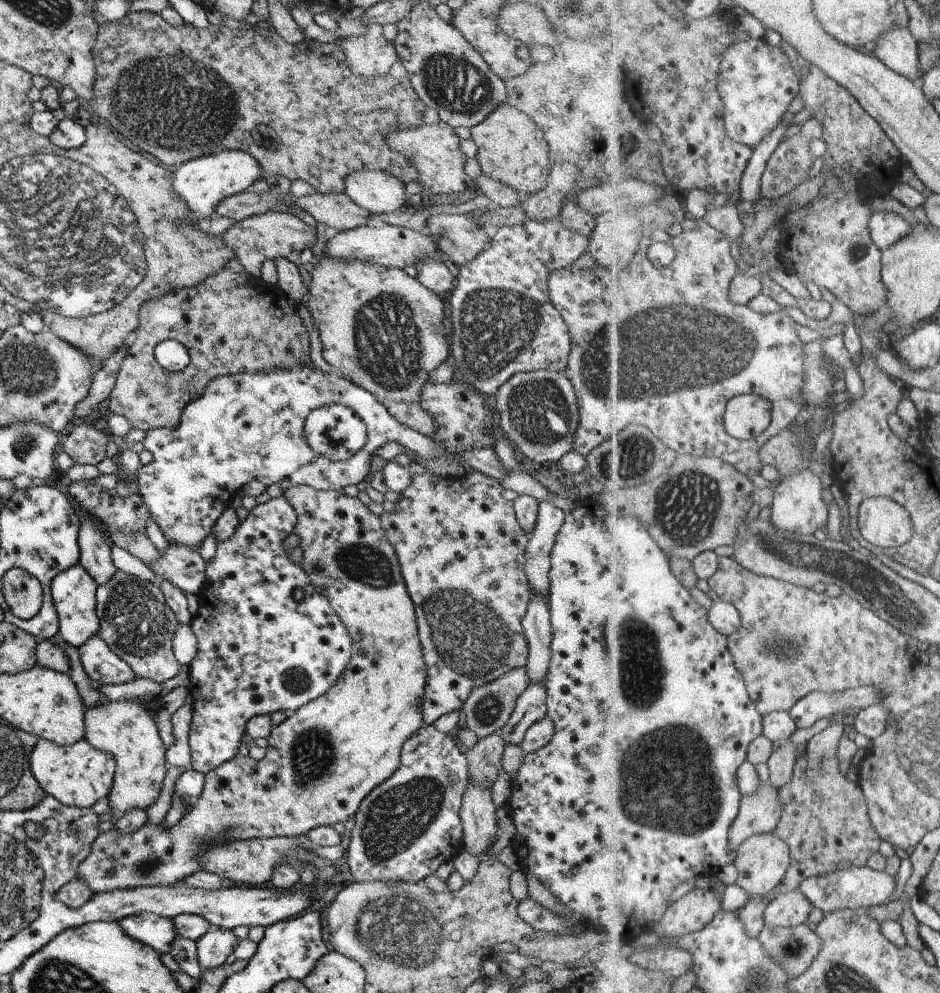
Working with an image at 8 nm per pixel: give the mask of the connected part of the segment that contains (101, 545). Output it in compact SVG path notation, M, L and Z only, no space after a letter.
M80 516L81 520L77 531L78 563L93 579L93 582L96 582L97 586L101 586L116 571L110 557L111 540L103 532L98 521L89 516Z

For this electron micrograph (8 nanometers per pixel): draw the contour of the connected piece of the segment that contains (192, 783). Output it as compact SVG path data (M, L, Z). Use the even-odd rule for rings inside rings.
M191 768L181 772L174 782L169 810L160 822L164 828L175 826L180 821L184 815L184 808L199 796L203 783L204 773L194 771Z

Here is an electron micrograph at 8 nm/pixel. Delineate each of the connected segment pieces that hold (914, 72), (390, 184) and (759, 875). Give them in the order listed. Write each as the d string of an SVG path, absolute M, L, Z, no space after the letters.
M896 27L885 33L870 47L870 51L891 70L920 82L922 78L920 44L909 27Z
M353 171L344 178L344 193L371 213L391 214L405 206L404 183L387 171Z
M774 832L750 836L743 841L736 853L734 863L739 871L737 886L741 888L741 893L744 896L767 896L784 879L791 864L789 843Z

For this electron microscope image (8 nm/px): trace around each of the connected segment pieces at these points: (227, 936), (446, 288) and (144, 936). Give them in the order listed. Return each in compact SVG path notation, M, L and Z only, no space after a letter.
M211 927L196 941L196 959L200 970L219 967L233 953L238 938L231 930Z
M422 257L414 268L417 271L416 279L440 297L445 297L455 283L445 265L431 257Z
M153 913L132 914L118 920L118 925L129 938L149 945L158 953L169 953L172 940L178 936L172 920Z

